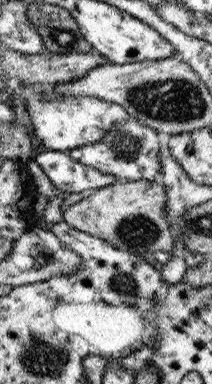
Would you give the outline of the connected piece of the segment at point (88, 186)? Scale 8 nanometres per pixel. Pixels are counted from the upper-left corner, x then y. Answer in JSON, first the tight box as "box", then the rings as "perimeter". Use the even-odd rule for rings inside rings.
{"box":[33,150,118,193],"perimeter":[[[45,150],[33,159],[56,189],[66,193],[89,193],[118,183],[118,178],[73,161],[68,152]]]}

